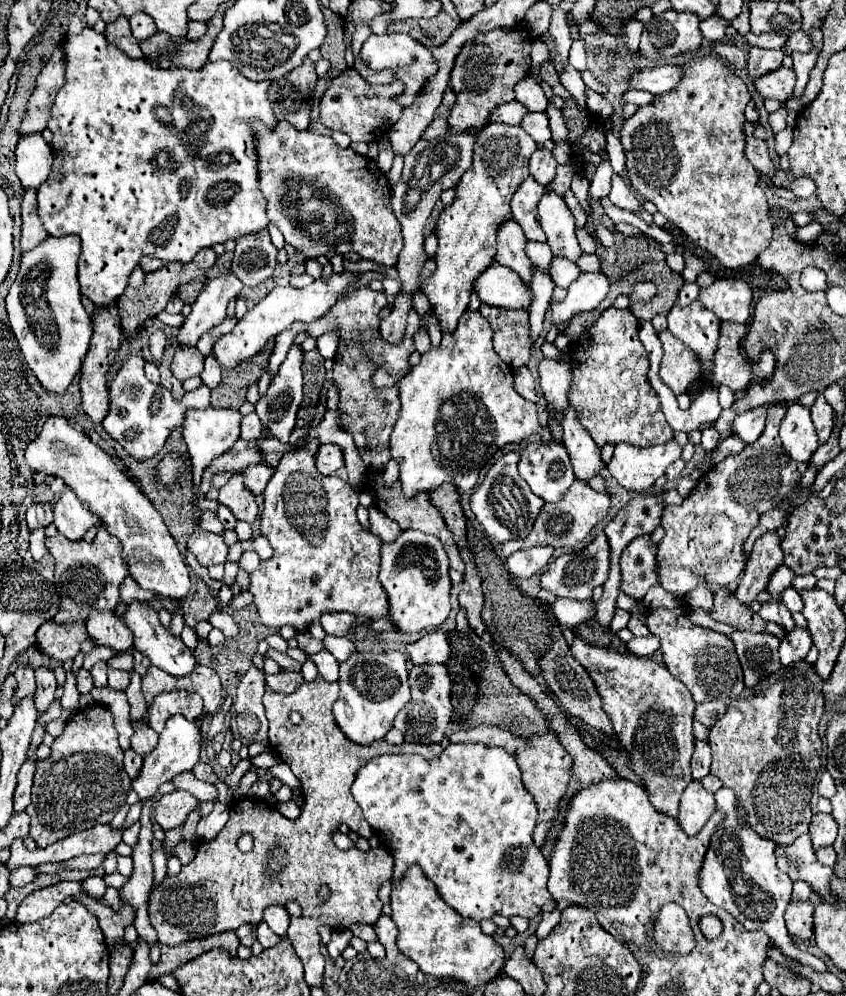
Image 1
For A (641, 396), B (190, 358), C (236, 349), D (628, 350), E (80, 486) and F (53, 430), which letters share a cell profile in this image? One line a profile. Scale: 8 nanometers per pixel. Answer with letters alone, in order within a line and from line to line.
A D
B
C
E F

